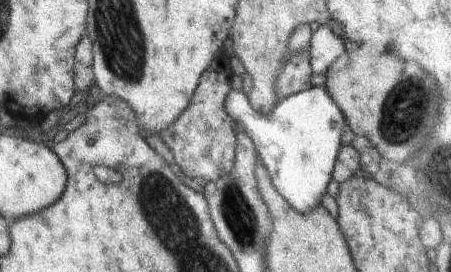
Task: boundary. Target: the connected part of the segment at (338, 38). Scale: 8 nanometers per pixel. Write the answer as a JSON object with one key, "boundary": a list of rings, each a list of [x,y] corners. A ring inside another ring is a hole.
{"boundary":[[[320,26],[310,40],[309,55],[313,73],[325,76],[348,46],[341,32],[329,26]]]}

